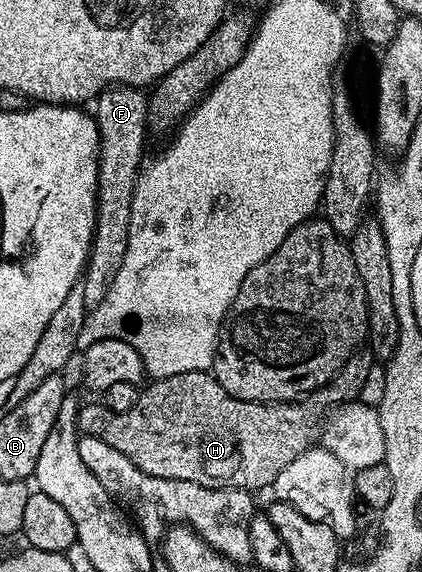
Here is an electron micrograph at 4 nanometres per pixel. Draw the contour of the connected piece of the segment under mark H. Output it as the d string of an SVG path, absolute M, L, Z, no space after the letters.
M357 350L326 386L309 392L299 402L282 404L259 404L234 398L222 390L211 371L174 374L161 380L153 379L152 385L149 383L141 391L133 409L125 412L110 410L103 402L85 403L78 414L77 426L83 435L102 438L106 446L114 446L114 450L126 454L138 470L154 474L154 478L174 478L207 488L244 488L256 494L259 488L271 489L274 478L282 474L283 468L294 462L298 454L313 447L322 421L333 408L345 402L359 401L359 392L373 363L371 351Z

